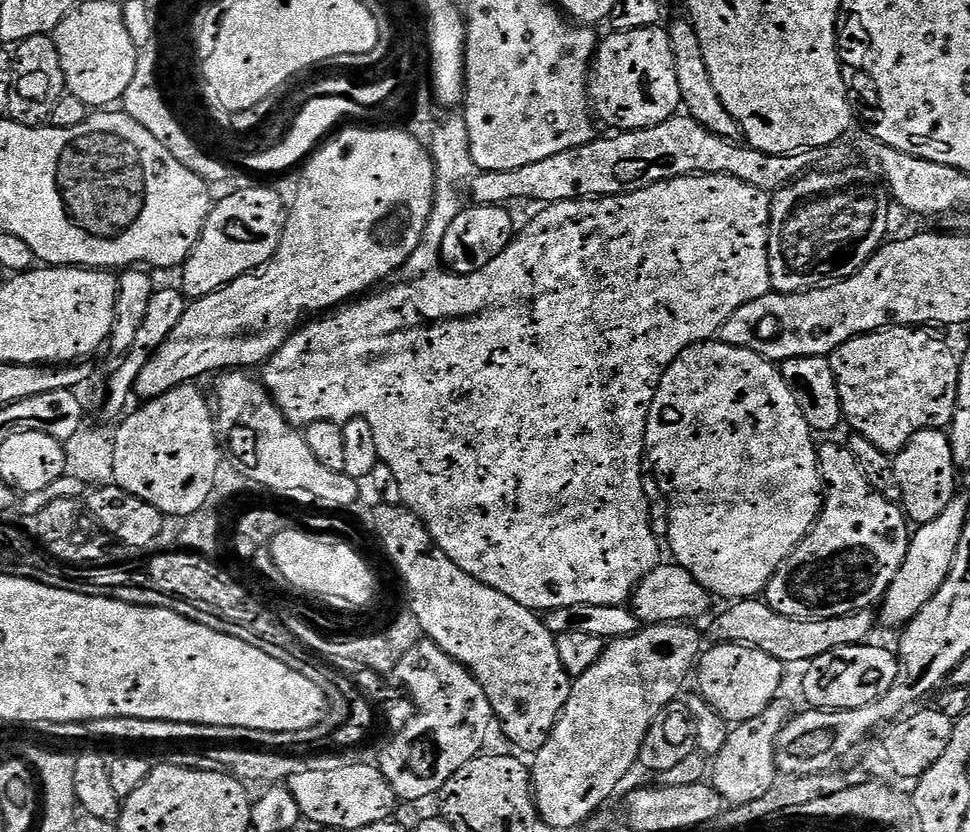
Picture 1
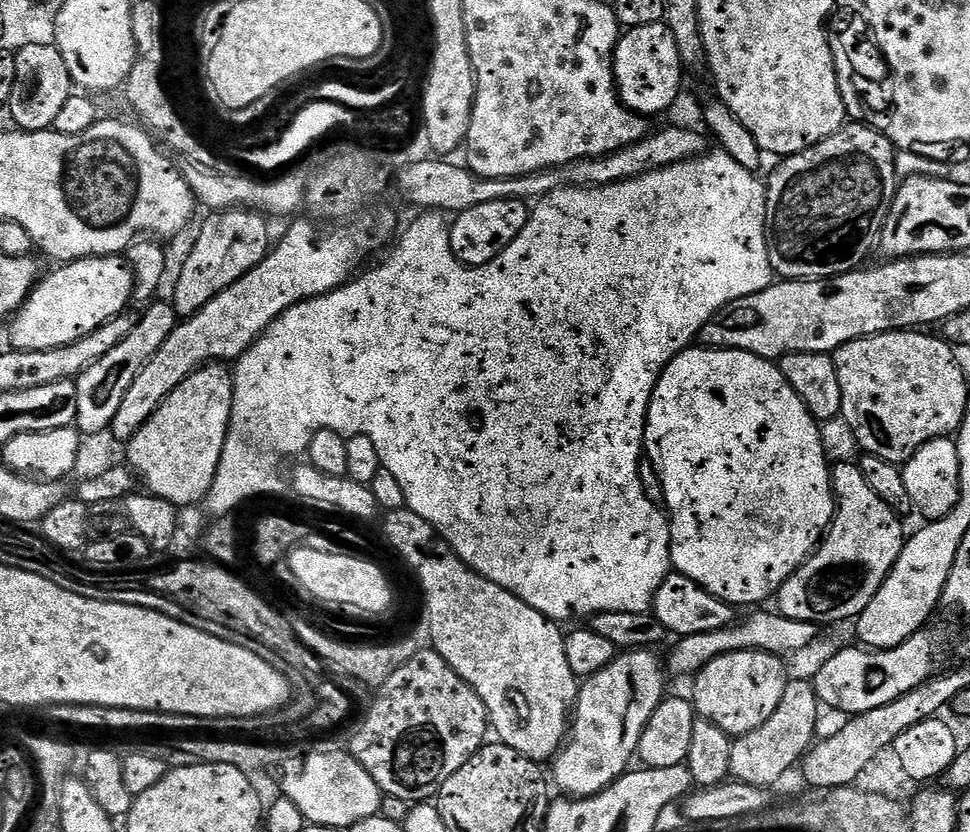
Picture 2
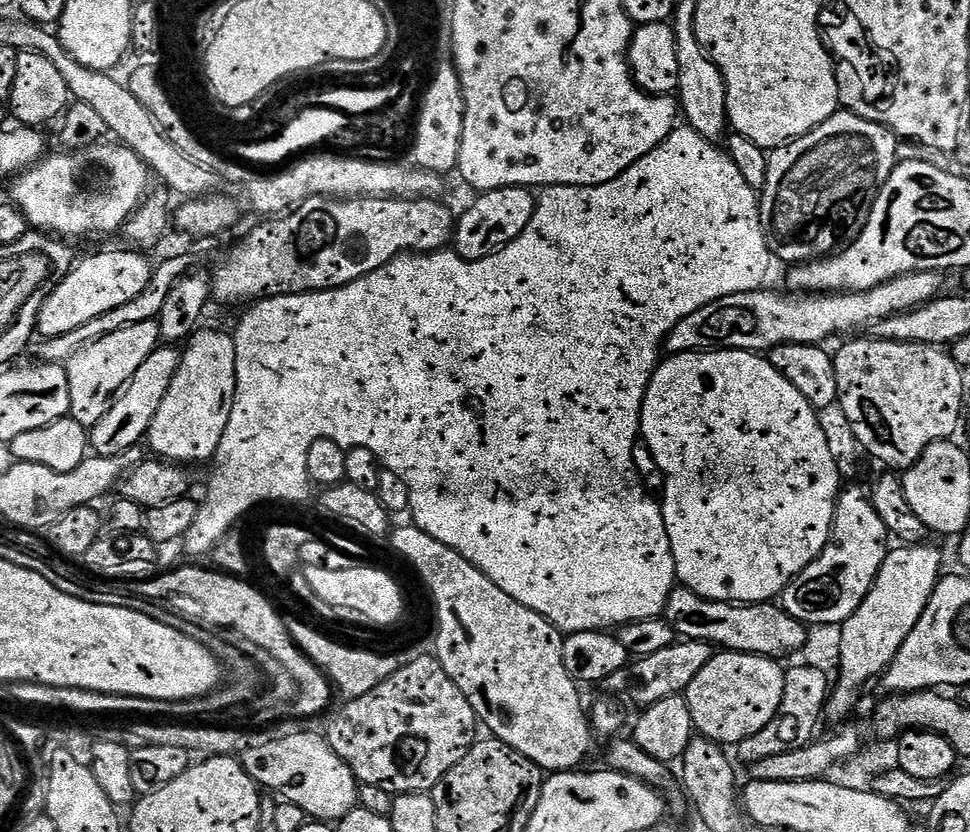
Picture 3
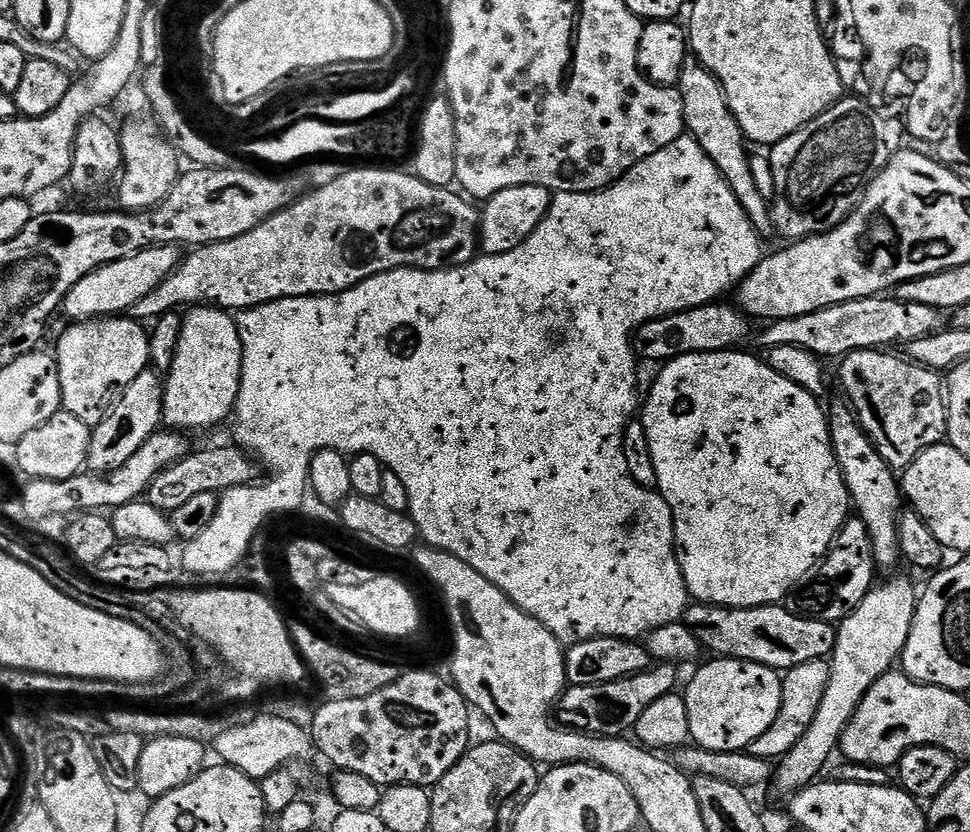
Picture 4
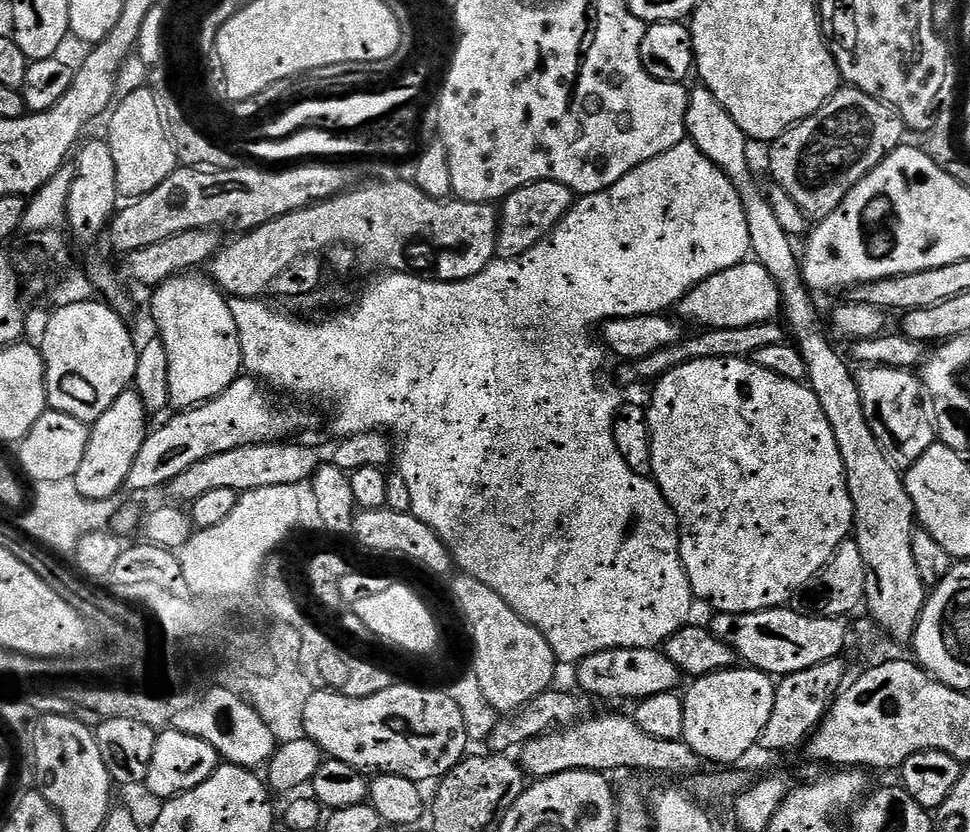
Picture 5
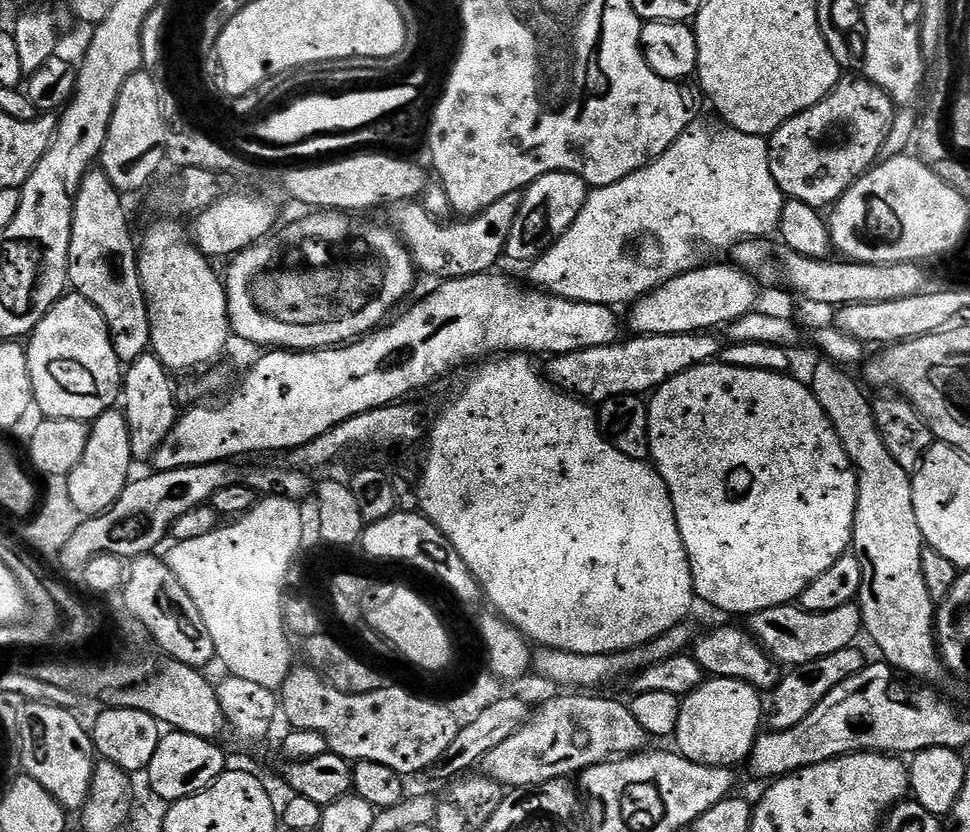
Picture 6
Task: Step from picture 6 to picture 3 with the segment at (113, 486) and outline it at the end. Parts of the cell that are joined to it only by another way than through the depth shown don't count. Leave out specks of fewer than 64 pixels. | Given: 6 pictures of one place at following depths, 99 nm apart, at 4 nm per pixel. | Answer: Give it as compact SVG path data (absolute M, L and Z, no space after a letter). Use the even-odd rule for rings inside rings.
M157 346L150 358L138 366L123 393L116 397L106 418L91 425L90 448L95 455L123 456L147 437L150 422L154 422L154 414L158 414L158 406L162 406L162 398L166 398L166 390L170 390L170 382L174 382L174 374L180 365L181 353L176 351L172 346Z

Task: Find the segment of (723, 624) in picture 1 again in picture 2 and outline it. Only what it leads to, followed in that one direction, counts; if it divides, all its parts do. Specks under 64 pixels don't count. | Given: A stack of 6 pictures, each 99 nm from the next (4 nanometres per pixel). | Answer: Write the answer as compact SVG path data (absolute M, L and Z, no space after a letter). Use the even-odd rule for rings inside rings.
M752 610L745 620L737 619L720 630L706 630L706 634L690 634L679 637L676 649L666 656L666 668L669 673L676 676L695 677L714 658L725 656L731 652L769 652L771 656L788 658L791 652L800 652L808 648L816 640L817 625L810 622L802 622L794 618L786 618L779 611L760 612L764 610Z

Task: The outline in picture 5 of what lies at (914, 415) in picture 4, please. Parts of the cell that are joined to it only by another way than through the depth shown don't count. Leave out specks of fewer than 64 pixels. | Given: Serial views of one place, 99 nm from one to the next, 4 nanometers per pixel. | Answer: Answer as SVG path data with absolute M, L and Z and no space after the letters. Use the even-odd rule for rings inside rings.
M864 366L859 371L855 373L855 378L856 385L860 387L862 410L866 414L866 422L870 426L878 446L882 446L882 454L886 454L886 458L895 468L901 470L912 468L914 462L918 462L918 458L922 458L922 454L926 454L926 450L930 450L930 446L937 443L938 440L936 421L930 411L930 401L924 390L924 381L915 371L906 368Z

